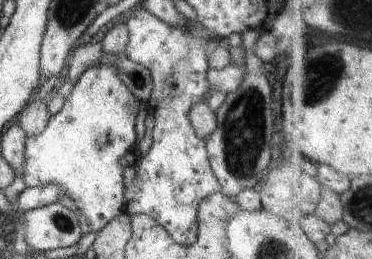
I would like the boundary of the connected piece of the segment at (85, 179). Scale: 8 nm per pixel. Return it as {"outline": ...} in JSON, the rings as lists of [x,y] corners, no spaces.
{"outline":[[[103,50],[101,60],[89,66],[76,81],[71,94],[64,100],[63,108],[52,116],[39,136],[25,139],[25,166],[22,180],[26,187],[55,183],[61,185],[77,208],[89,221],[91,231],[105,228],[112,218],[124,210],[125,195],[123,166],[119,160],[130,157],[130,148],[137,144],[135,118],[138,98],[123,84],[117,72],[118,58]]]}

